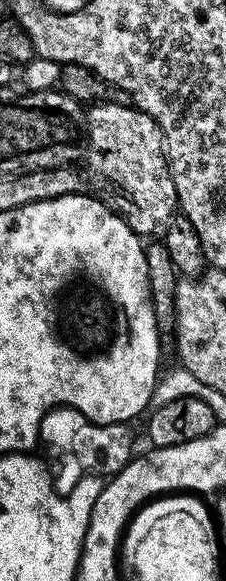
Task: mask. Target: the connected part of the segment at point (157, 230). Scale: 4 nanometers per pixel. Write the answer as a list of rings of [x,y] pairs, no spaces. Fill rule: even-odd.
[[[99,102],[85,113],[84,164],[90,167],[98,183],[97,195],[107,208],[117,212],[139,237],[161,237],[178,212],[178,195],[167,168],[162,131],[139,108],[110,103]]]

